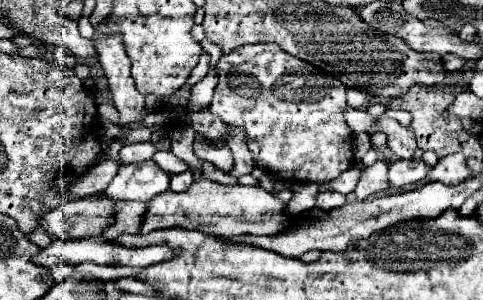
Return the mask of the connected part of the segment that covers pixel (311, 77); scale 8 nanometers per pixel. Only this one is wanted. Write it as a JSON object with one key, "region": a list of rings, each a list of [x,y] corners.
{"region":[[[277,43],[243,45],[231,55],[223,55],[217,67],[221,75],[209,111],[225,125],[245,129],[247,147],[253,153],[255,167],[273,173],[273,177],[281,181],[329,183],[353,165],[353,131],[343,119],[343,109],[347,107],[347,87],[335,75],[329,75],[301,59],[291,57]]]}

